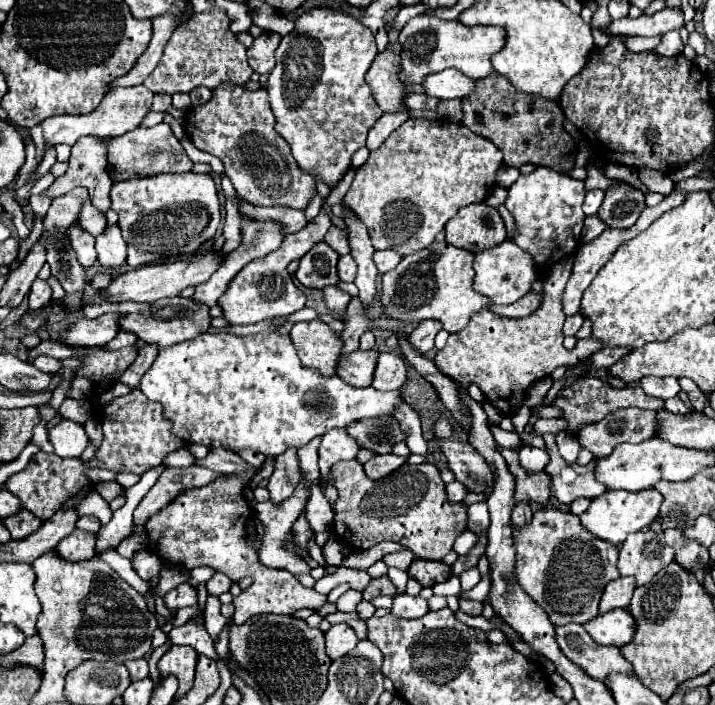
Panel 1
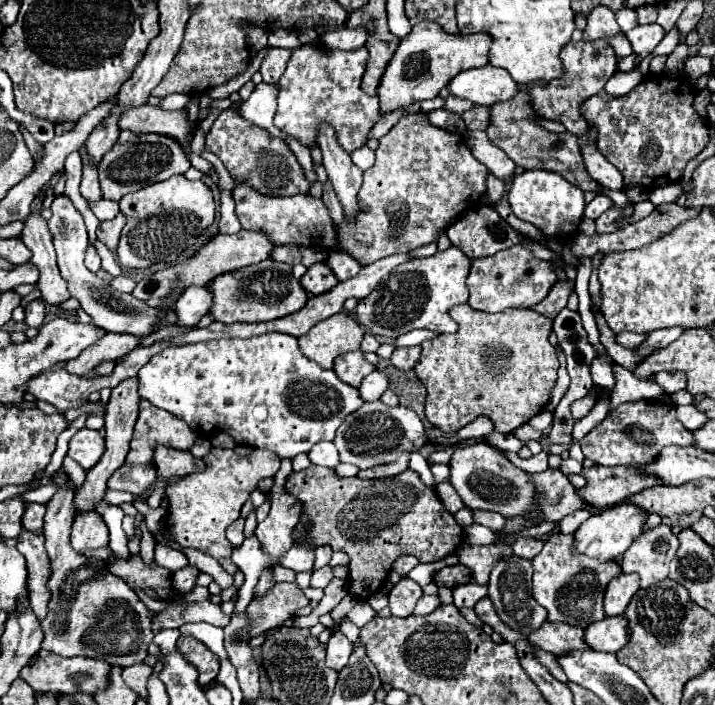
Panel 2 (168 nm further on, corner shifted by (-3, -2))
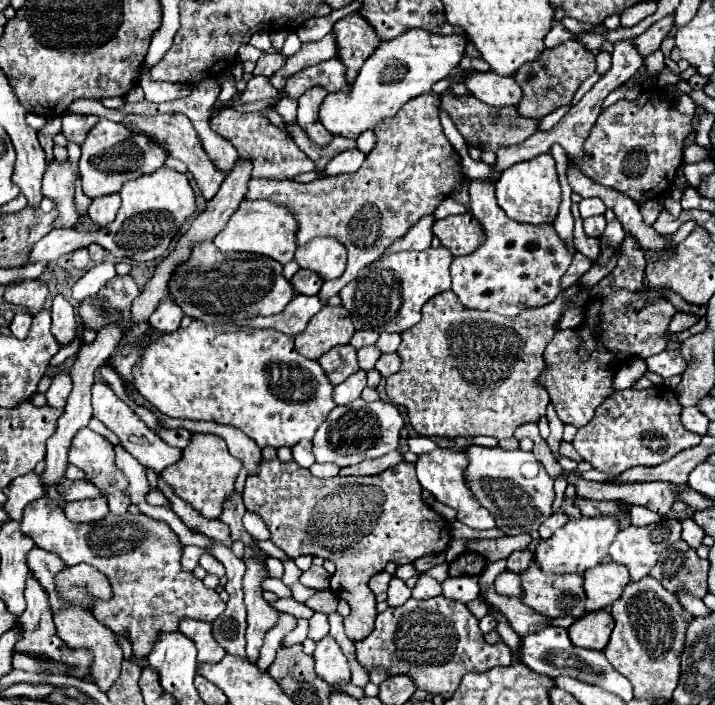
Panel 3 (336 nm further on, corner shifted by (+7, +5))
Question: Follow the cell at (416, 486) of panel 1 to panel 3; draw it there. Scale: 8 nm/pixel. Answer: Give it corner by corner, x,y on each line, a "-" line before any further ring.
262,460
258,472
246,478
244,488
244,506
246,510
258,512
270,530
270,540
284,550
290,558
298,558
302,554
322,556
336,564
336,574
330,580
330,590
344,598
352,612
344,618
346,636
354,642
366,638
374,628
376,618
376,600
372,590
368,588
368,580
382,572
388,562
408,564
420,556
444,552
450,544
450,524
434,512
422,500
422,488
416,480
414,464
400,462
394,468
388,468
374,476
336,476
336,478
316,478
308,468
298,466
296,462
280,462

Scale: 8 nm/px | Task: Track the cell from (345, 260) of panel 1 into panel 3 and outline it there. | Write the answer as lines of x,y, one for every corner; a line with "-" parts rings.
314,238
296,250
300,268
314,270
322,280
334,280
346,270
346,248
334,238

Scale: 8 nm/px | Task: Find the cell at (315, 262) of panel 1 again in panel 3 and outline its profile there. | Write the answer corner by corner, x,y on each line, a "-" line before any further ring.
300,268
294,276
292,276
292,286
298,294
306,294
306,296
312,296
312,294
318,294
320,292
320,286
322,286
322,280
320,276
316,276
316,272
308,272
304,268

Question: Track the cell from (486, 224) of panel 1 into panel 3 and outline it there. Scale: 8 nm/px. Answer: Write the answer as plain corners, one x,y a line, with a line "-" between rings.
470,212
434,222
432,232
440,238
442,246
446,246
454,256
472,254
484,242
480,222

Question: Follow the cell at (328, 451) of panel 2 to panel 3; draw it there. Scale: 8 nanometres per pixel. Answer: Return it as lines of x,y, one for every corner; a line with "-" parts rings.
300,440
300,444
292,448
292,454
302,468
310,468
316,462
316,458
312,456
312,440

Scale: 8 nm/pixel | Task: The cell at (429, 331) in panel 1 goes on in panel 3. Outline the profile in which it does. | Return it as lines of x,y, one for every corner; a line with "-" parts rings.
392,352
392,354
382,354
380,360
376,362
376,370
378,370
382,376
390,376
390,374
394,374
398,368
400,368
400,356
398,356
396,352

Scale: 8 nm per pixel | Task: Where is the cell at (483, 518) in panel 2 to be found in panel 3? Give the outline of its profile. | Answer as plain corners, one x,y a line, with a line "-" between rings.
436,448
428,454
422,454
416,462
416,470
418,470
418,482
422,484
424,490
428,490
436,500
440,500
442,504
454,508
458,512
458,520
464,522
470,528
476,530
486,530
486,528
494,528
496,520
494,516
482,508
482,504
474,498
474,494
470,492
470,488
464,482
464,470
468,466
468,460
464,456
464,452
452,452
452,450
444,450
444,448

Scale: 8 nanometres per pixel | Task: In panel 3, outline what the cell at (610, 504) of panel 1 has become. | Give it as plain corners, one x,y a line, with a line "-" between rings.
598,516
598,518
578,518
578,520
570,520
568,524
564,524
552,538
548,540
540,540
534,556
538,566
544,572
556,572
556,574
564,574
564,572
586,572
588,568
596,566
598,562
602,562
604,556
608,556
608,548
614,542
616,534
620,532
620,524
616,518
612,516

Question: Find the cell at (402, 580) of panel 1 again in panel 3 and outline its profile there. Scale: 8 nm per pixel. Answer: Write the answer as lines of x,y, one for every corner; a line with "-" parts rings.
392,578
388,584
388,606
400,606
410,598
410,588
406,586
404,580

